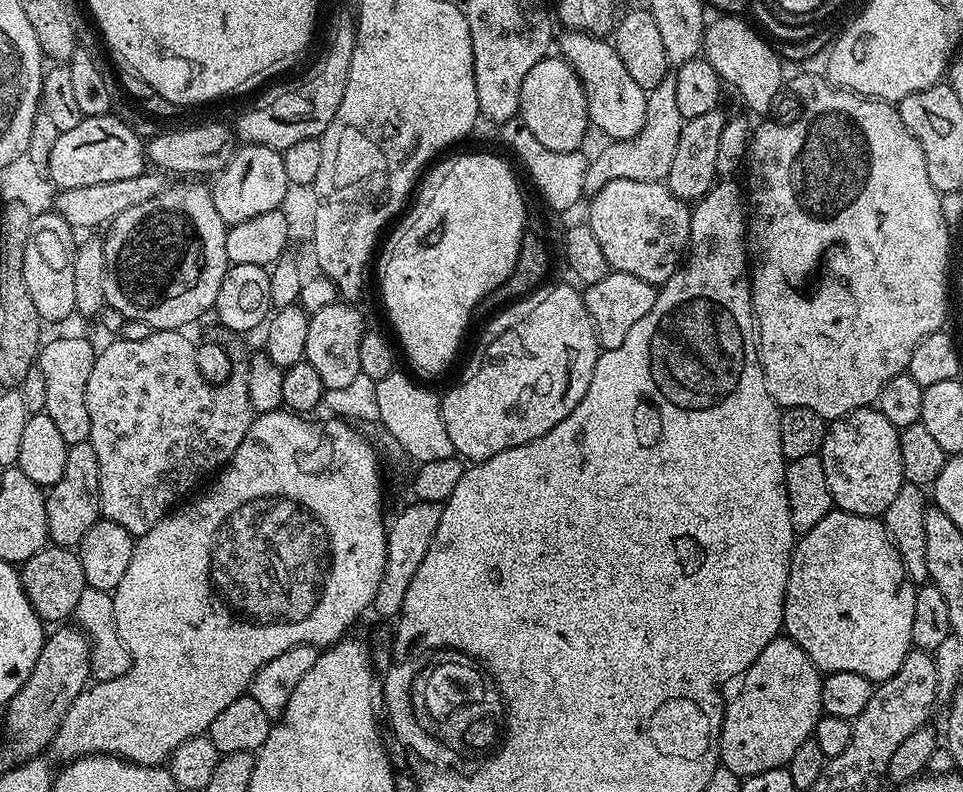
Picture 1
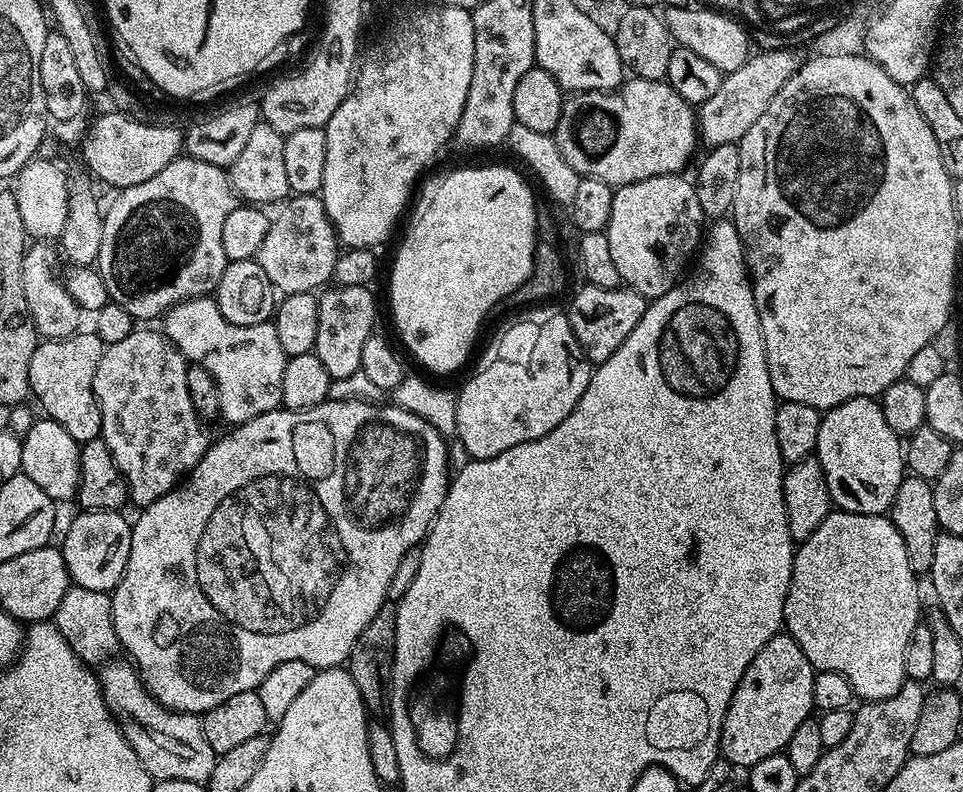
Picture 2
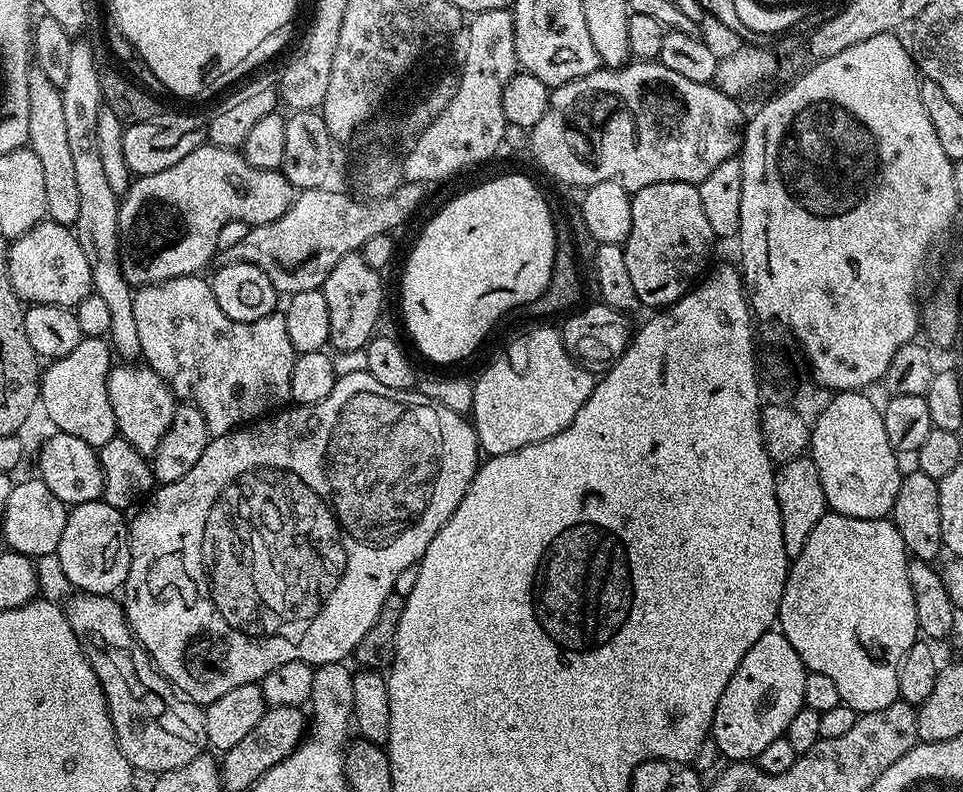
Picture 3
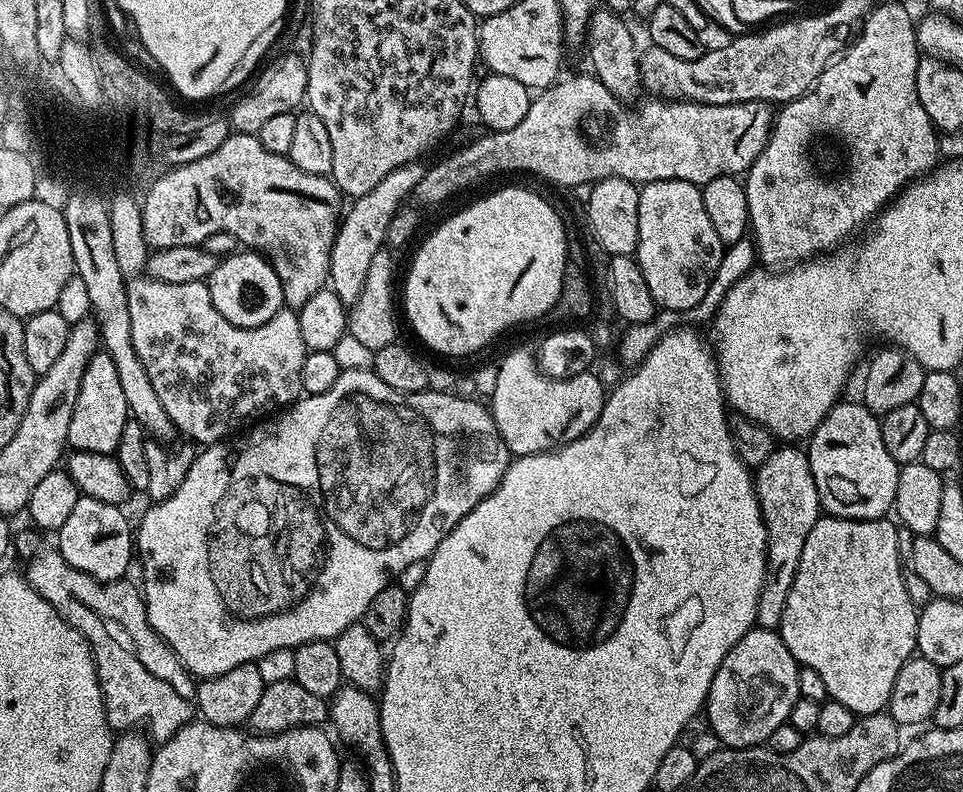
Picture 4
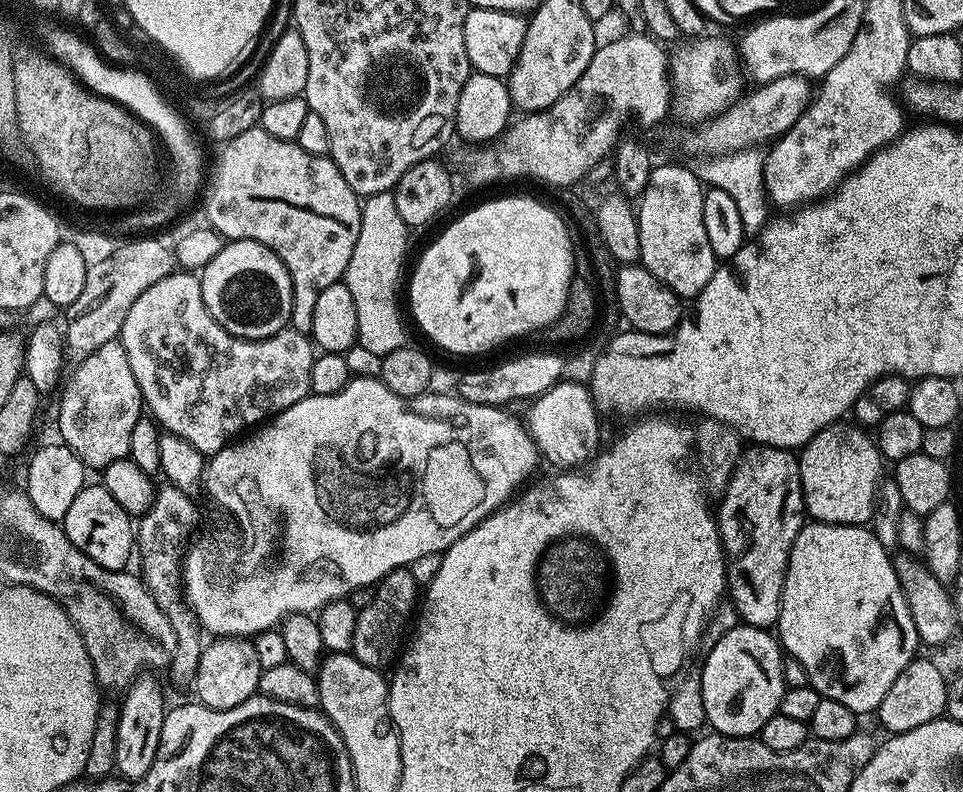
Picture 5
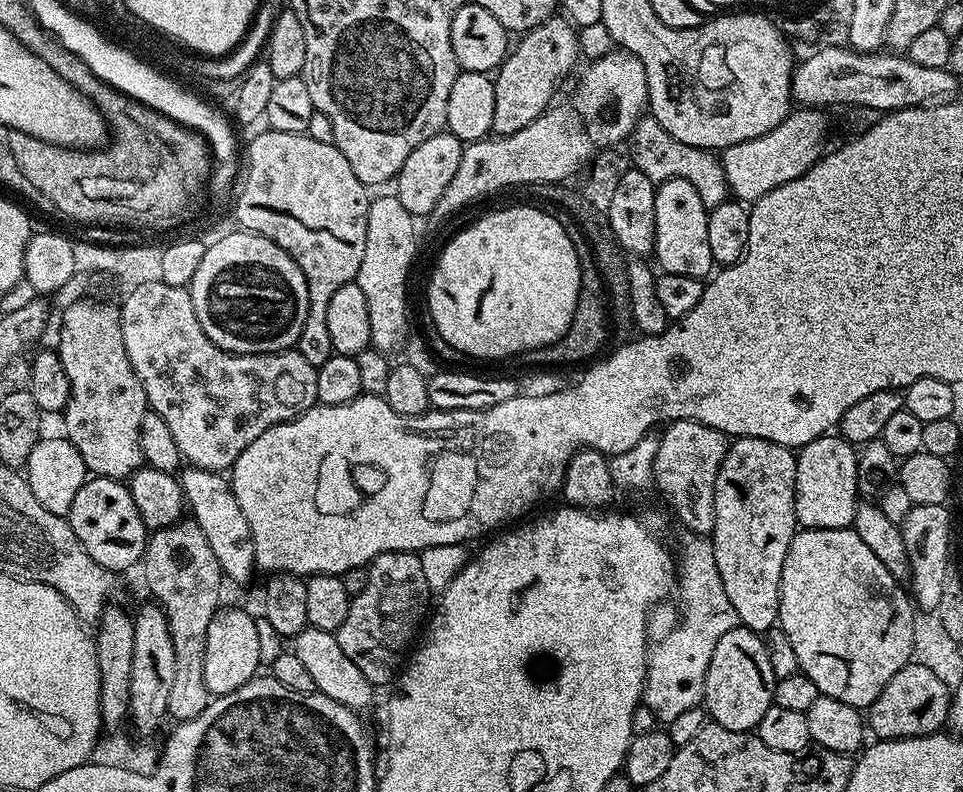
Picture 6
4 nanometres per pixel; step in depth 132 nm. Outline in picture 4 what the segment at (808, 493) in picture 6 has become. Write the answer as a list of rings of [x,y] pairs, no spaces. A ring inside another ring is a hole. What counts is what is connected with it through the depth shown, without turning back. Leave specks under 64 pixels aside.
[[[837,403],[806,444],[820,507],[844,520],[882,520],[893,511],[901,465],[890,458],[882,442],[880,420],[863,403]]]

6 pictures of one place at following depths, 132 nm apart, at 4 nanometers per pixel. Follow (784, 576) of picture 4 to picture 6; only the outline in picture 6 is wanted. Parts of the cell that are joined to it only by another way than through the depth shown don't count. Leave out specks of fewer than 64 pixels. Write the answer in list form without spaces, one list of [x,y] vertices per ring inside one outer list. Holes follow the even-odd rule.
[[[742,436],[733,439],[728,445],[726,454],[720,463],[720,469],[714,482],[714,526],[710,533],[710,539],[714,546],[714,562],[718,562],[718,574],[722,574],[722,586],[726,586],[726,598],[734,606],[734,614],[738,614],[740,624],[752,632],[761,634],[770,628],[777,627],[780,618],[780,579],[782,578],[782,562],[786,562],[786,550],[790,550],[790,542],[798,531],[796,511],[794,510],[794,482],[796,481],[796,452],[793,449],[766,442],[762,438],[750,438]]]

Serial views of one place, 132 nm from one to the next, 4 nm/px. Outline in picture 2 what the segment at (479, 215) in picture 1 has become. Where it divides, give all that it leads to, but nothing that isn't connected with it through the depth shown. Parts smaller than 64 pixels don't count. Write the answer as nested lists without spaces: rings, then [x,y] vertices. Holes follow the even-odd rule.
[[[492,164],[489,168],[456,168],[453,172],[448,172],[432,188],[432,196],[428,196],[420,204],[420,209],[416,212],[416,217],[412,220],[412,225],[404,232],[404,237],[400,240],[400,249],[396,252],[396,257],[392,260],[392,277],[388,280],[388,296],[392,299],[392,320],[396,323],[396,332],[400,335],[399,343],[412,351],[412,356],[424,368],[429,368],[432,372],[456,372],[468,360],[468,355],[472,352],[472,343],[476,340],[476,335],[480,332],[480,323],[488,316],[491,308],[495,309],[526,278],[530,278],[532,273],[532,263],[536,253],[538,235],[536,236],[536,200],[532,197],[532,192],[528,189],[528,184],[512,168],[499,168]]]

